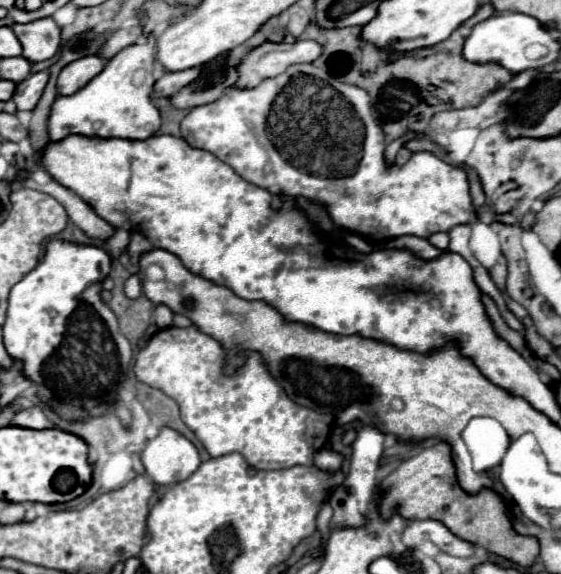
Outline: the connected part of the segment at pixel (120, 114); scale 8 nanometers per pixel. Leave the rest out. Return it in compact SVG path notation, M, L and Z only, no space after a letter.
M152 33L144 39L144 43L134 43L134 45L120 49L106 63L102 73L96 75L94 79L90 79L74 95L68 95L68 97L58 95L50 107L48 137L52 141L58 141L58 137L66 137L66 133L82 133L86 137L118 137L118 139L148 139L148 137L156 135L156 131L160 129L160 113L154 107L152 97L150 97L150 89L154 85L154 77L152 77L154 45L156 45L156 37Z

